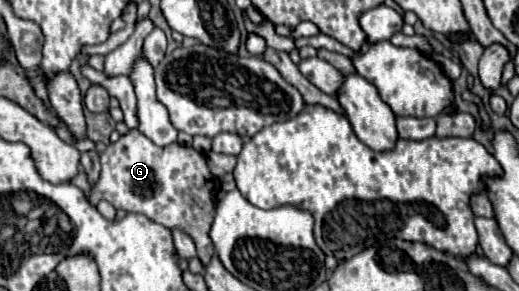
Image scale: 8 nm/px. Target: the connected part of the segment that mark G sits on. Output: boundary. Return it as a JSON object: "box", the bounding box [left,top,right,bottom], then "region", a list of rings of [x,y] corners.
{"box":[90,130,220,264],"region":[[[128,130],[124,136],[120,136],[118,142],[108,144],[108,148],[100,154],[100,160],[102,160],[102,174],[90,194],[90,202],[94,206],[98,204],[98,200],[108,200],[116,210],[138,212],[158,224],[164,224],[166,228],[180,228],[194,238],[196,252],[202,264],[210,262],[210,256],[214,254],[214,244],[208,232],[214,220],[214,206],[216,206],[212,190],[218,190],[220,185],[218,179],[210,174],[202,152],[194,150],[192,146],[182,146],[178,142],[160,148],[152,140],[148,140],[144,134],[140,134],[138,130]]]}

